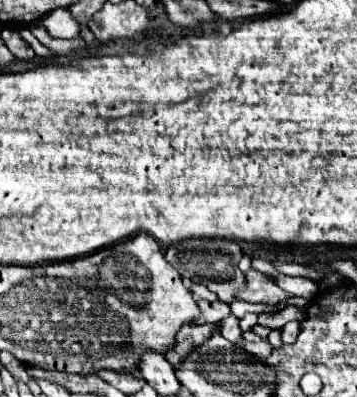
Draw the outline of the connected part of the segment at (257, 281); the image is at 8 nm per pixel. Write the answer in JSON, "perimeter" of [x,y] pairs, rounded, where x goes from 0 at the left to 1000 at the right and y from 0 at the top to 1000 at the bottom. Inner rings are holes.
{"perimeter":[[[700,678],[686,690],[686,705],[692,705],[692,725],[664,736],[664,751],[675,751],[675,756],[692,756],[692,761],[748,756],[754,763],[770,763],[818,748],[815,741],[793,736],[759,700],[748,700],[731,685],[714,685],[711,678]]]}

